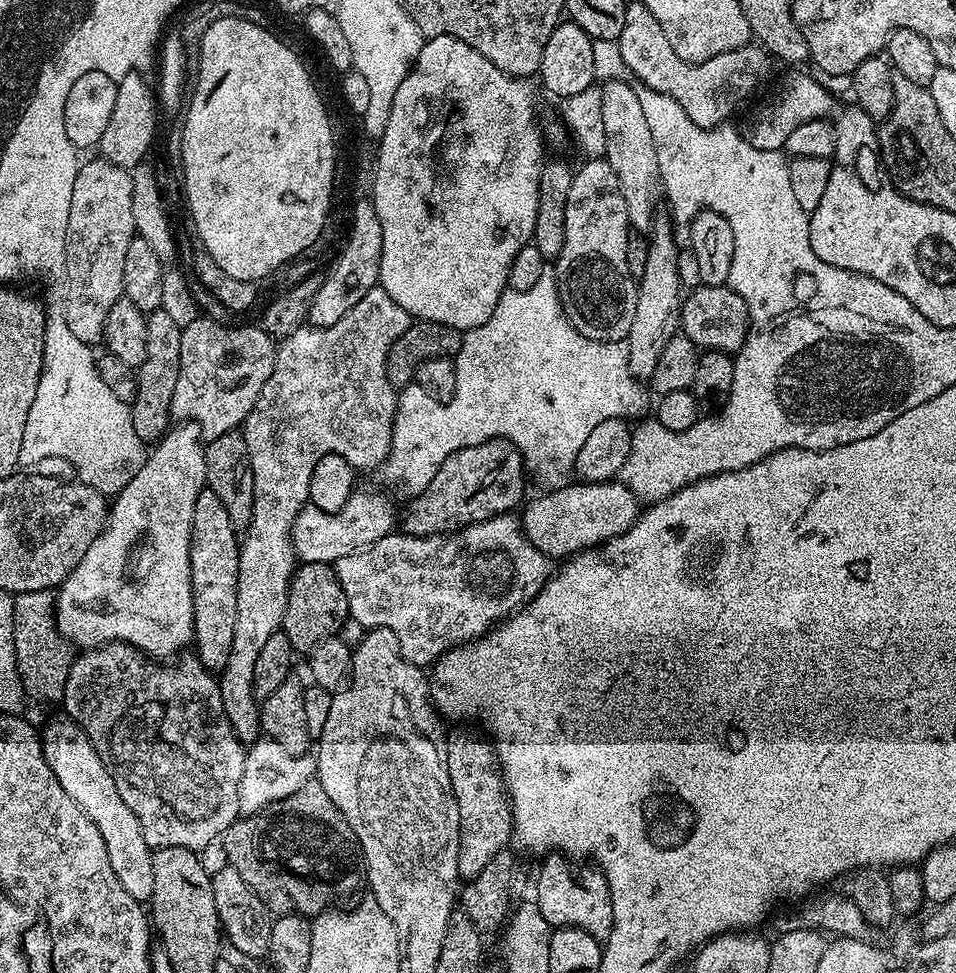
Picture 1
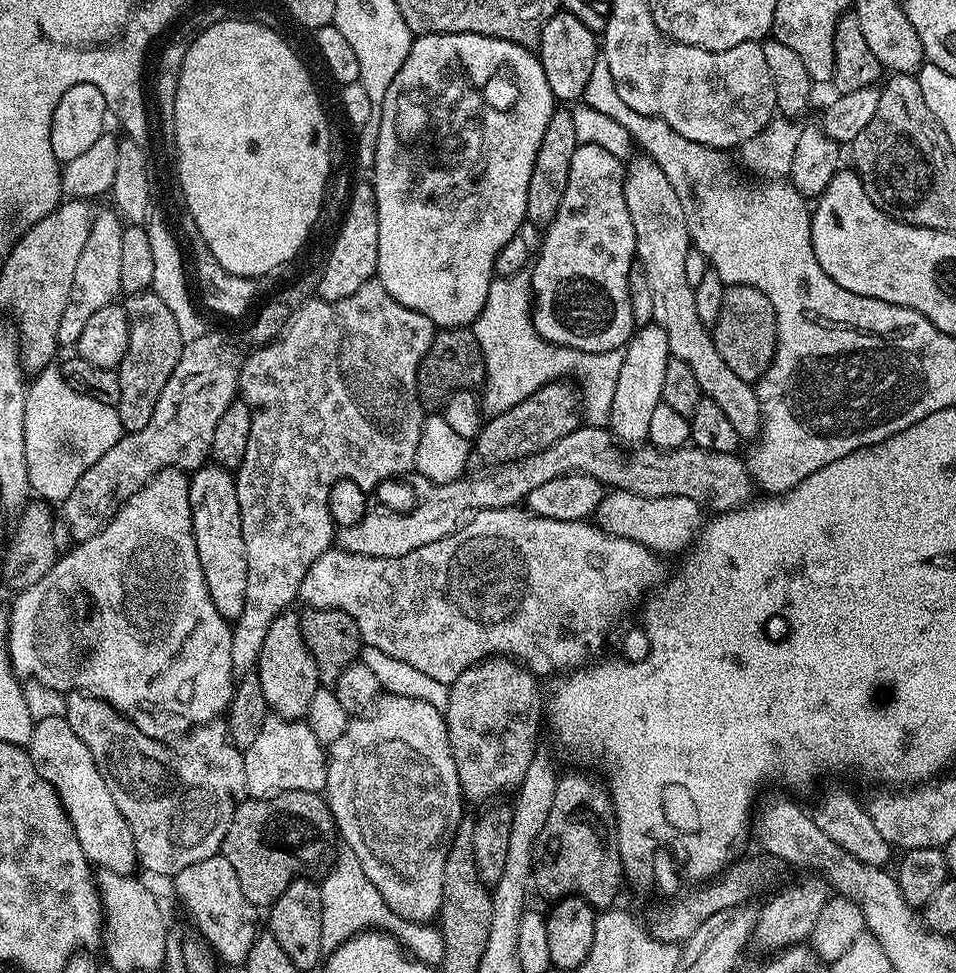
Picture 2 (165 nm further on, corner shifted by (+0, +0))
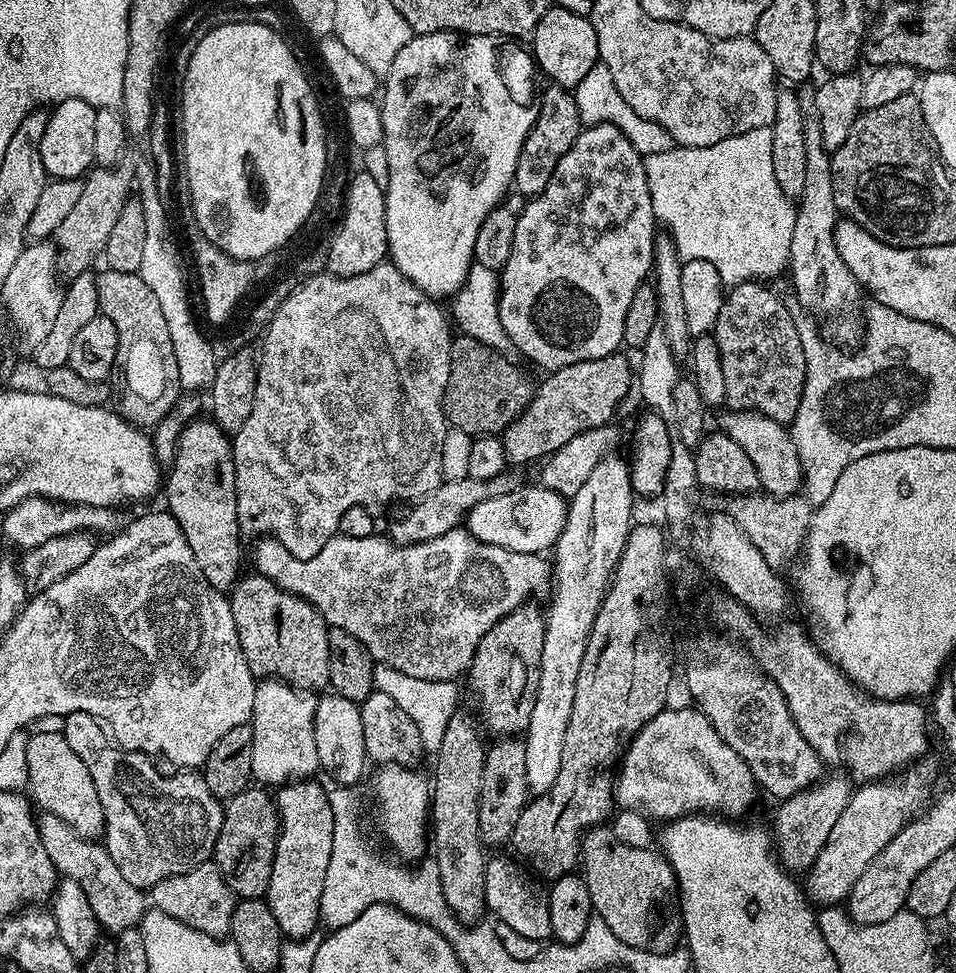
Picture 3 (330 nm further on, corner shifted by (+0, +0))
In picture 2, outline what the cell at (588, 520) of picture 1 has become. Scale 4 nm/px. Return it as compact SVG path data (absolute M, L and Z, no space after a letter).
M627 490L619 491L609 491L604 501L596 507L594 520L601 531L618 538L628 538L630 542L638 542L657 554L683 553L695 541L702 527L701 505L681 496L639 496Z

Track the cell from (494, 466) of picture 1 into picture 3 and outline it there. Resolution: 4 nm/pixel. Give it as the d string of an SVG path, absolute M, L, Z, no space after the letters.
M617 350L602 358L583 360L564 368L549 371L544 381L532 393L532 400L514 422L502 433L504 452L512 464L528 464L531 460L543 461L579 432L611 425L616 407L628 392L628 383L633 383L634 372L628 369L628 360L623 351Z

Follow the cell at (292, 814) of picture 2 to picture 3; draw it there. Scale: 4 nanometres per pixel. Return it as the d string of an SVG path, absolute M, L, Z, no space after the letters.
M249 786L224 804L224 821L222 822L222 830L216 839L214 863L237 898L259 900L267 893L278 837L280 837L280 813L276 810L276 801L271 791L260 786Z

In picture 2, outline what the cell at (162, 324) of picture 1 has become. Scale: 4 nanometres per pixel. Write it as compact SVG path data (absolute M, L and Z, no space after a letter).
M156 292L131 293L123 301L123 306L130 326L130 342L118 369L122 394L114 407L125 433L129 433L140 432L142 426L150 422L158 394L162 394L162 386L166 386L170 374L174 374L174 366L178 366L186 342L182 334L178 334L178 321L174 314L170 314L166 302L162 302Z

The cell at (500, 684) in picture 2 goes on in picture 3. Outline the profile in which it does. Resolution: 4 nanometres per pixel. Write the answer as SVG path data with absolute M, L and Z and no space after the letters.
M523 604L490 626L482 642L478 642L472 664L466 673L468 688L476 699L475 711L483 727L487 731L489 728L497 732L495 735L500 738L512 738L528 731L530 714L534 711L534 698L538 698L546 616L534 604Z

